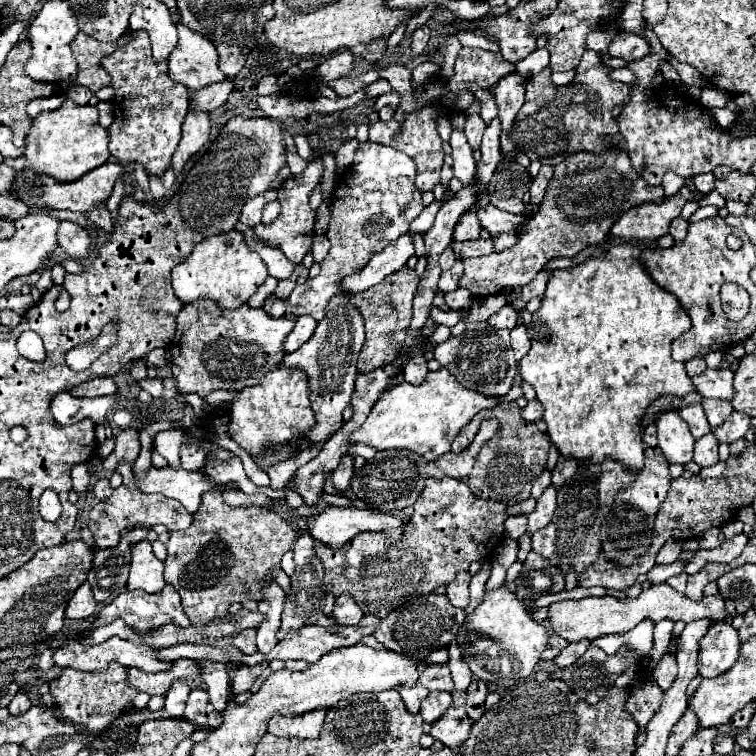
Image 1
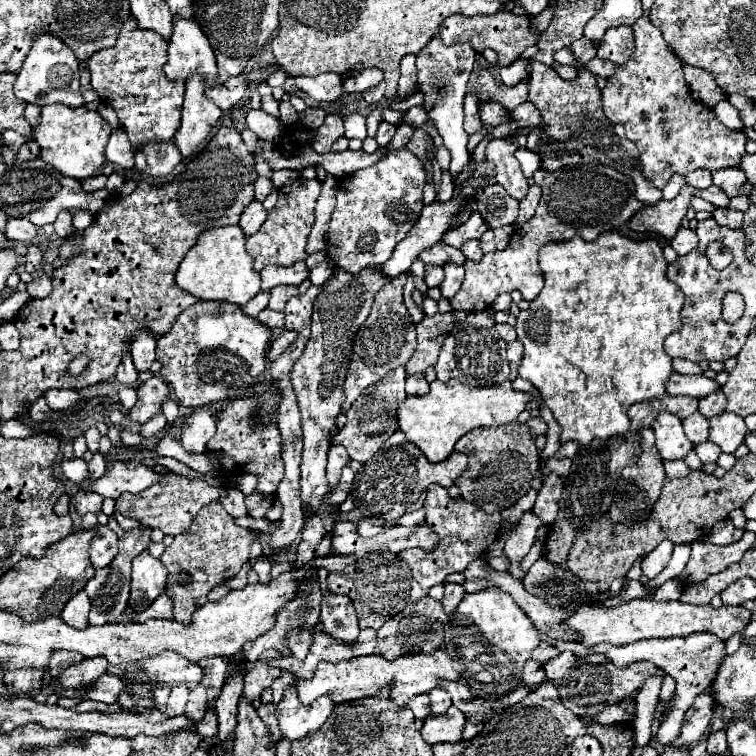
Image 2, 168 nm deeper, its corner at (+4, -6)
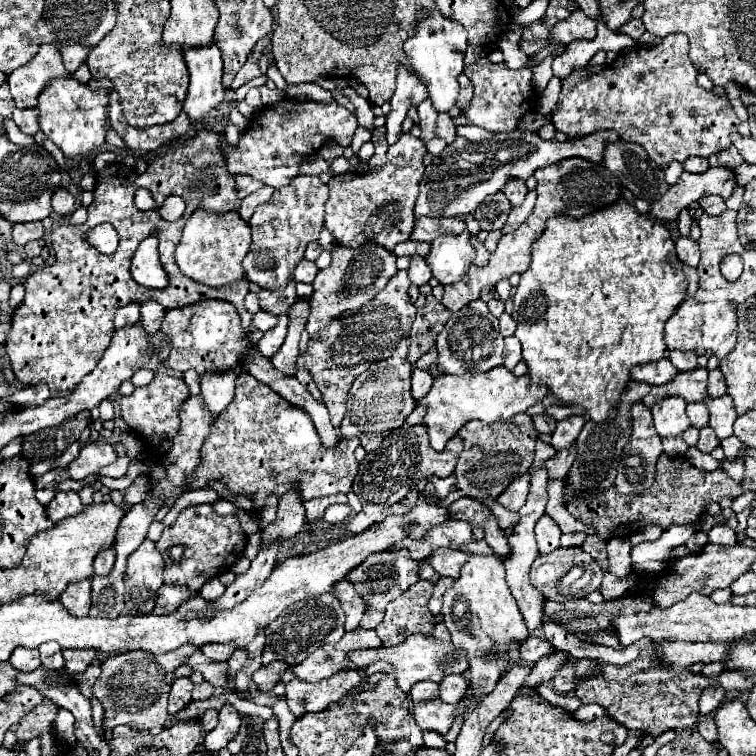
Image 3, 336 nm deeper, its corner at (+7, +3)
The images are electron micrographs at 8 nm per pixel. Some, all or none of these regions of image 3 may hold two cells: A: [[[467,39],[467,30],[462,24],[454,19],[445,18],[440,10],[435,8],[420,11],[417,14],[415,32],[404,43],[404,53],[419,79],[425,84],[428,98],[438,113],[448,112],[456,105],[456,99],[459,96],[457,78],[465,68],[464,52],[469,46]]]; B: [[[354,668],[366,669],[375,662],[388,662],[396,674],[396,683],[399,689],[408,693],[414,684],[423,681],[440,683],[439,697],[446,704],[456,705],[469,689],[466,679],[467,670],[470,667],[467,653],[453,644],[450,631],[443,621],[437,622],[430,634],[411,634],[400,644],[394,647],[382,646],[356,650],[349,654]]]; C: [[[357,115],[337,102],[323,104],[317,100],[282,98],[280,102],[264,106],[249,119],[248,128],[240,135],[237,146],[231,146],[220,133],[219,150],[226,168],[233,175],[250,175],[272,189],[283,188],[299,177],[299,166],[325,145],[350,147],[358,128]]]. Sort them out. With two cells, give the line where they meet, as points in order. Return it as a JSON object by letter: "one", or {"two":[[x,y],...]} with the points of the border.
{"A":"one","B":{"two":[[465,676],[462,674],[449,674],[438,682]]},"C":"one"}

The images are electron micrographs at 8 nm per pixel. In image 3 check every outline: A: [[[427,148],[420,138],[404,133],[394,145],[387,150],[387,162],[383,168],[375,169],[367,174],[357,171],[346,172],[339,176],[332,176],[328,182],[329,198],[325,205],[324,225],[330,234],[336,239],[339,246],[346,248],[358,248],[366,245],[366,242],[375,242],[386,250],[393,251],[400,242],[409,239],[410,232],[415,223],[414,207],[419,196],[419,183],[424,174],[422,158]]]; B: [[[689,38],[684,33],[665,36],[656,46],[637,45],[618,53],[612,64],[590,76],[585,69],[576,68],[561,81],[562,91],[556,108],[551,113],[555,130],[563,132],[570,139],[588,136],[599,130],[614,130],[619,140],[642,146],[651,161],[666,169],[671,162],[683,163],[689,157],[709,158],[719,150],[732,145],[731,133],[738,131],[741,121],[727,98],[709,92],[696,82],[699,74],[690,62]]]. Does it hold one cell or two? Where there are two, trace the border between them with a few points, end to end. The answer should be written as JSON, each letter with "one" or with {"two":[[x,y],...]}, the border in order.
{"A":"one","B":"one"}

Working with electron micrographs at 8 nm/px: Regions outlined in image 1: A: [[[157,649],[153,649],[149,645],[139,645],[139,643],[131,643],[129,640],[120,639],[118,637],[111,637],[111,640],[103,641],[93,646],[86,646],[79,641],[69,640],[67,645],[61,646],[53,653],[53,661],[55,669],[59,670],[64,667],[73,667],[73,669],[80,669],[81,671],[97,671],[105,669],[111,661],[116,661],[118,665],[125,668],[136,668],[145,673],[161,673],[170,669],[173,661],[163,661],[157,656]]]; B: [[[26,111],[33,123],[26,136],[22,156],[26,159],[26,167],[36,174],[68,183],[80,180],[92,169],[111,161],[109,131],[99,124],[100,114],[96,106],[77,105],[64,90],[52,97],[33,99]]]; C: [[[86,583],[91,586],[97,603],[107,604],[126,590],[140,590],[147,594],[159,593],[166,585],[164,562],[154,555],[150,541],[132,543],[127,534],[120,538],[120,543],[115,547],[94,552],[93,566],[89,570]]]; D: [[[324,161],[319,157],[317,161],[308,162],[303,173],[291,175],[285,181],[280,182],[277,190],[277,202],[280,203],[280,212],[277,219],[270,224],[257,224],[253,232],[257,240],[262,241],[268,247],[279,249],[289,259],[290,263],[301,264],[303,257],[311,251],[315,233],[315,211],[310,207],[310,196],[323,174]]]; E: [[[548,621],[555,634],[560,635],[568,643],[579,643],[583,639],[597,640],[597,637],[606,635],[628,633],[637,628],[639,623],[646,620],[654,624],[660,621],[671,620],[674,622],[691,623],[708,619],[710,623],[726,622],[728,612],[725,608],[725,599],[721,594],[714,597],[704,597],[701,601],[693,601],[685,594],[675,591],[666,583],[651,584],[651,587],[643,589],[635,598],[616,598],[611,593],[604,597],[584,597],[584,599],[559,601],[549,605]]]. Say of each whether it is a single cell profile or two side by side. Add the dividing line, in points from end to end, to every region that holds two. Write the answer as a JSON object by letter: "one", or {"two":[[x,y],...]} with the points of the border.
{"A":"one","B":{"two":[[67,97],[57,108],[40,112],[32,119]]},"C":{"two":[[135,544],[130,547],[131,556],[128,579],[125,585],[126,589]]},"D":"one","E":"one"}

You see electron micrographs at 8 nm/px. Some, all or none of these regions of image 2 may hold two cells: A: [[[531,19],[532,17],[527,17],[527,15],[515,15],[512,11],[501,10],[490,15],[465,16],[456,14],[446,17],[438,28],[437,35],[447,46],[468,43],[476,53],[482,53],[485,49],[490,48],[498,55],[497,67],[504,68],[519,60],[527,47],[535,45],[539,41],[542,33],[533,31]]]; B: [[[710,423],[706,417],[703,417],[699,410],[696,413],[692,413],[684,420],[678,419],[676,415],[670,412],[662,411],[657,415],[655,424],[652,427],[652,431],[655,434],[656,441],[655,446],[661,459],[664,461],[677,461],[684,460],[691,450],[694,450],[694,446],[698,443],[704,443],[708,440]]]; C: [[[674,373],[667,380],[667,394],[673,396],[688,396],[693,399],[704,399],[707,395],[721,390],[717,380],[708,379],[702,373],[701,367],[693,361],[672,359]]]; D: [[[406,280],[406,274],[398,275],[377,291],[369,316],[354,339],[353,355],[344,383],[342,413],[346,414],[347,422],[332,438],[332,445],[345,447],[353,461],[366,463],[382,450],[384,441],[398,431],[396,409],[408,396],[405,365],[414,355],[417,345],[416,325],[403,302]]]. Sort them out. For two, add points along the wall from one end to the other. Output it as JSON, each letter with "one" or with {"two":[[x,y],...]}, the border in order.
{"A":"one","B":{"two":[[682,420],[681,425],[684,434],[693,446]]},"C":{"two":[[674,372],[688,374],[701,374]]},"D":{"two":[[404,366],[399,365],[392,368],[368,386],[347,408],[346,413]]}}

